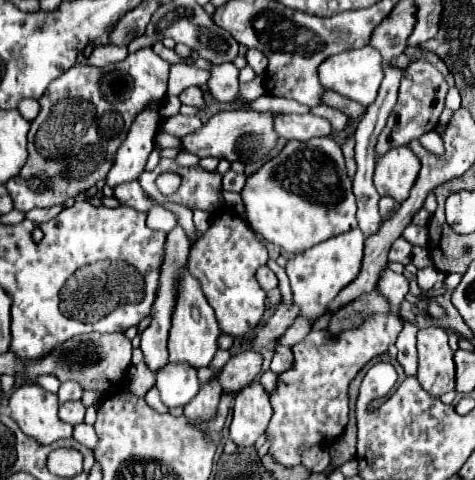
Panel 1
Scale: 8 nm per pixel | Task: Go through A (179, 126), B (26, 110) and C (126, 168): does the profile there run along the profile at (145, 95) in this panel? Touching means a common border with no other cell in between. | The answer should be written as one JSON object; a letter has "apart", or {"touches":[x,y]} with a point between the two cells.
{"A":"apart","B":{"touches":[38,113]},"C":{"touches":[127,134]}}

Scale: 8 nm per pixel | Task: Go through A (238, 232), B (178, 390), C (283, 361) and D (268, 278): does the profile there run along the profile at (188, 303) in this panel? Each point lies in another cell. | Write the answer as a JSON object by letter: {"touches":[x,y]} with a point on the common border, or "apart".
{"A":{"touches":[205,297]},"B":{"touches":[183,362]},"C":"apart","D":"apart"}

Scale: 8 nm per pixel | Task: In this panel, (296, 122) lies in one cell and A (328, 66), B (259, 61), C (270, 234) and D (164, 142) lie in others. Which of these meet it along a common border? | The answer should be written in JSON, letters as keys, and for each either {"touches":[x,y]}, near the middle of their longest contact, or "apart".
{"A":"apart","B":"apart","C":{"touches":[309,139]},"D":"apart"}

